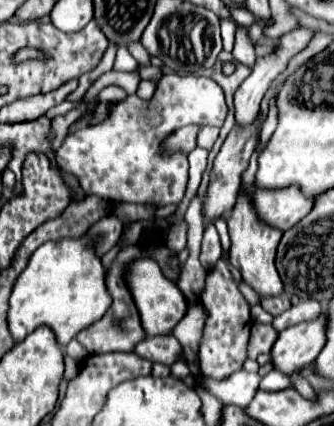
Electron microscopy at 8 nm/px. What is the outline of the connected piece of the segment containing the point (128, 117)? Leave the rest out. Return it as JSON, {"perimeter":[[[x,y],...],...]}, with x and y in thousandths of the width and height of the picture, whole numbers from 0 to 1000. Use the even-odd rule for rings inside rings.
{"perimeter":[[[488,176],[476,185],[476,204],[446,237],[416,232],[410,223],[386,223],[368,237],[326,246],[326,270],[308,289],[254,298],[219,317],[201,317],[183,345],[165,354],[171,383],[219,406],[249,448],[260,458],[290,458],[326,477],[422,477],[458,486],[530,481],[554,462],[560,444],[560,364],[548,354],[500,354],[488,350],[494,326],[554,293],[644,293],[662,298],[680,270],[680,246],[668,228],[668,209],[632,181],[590,176]]]}

